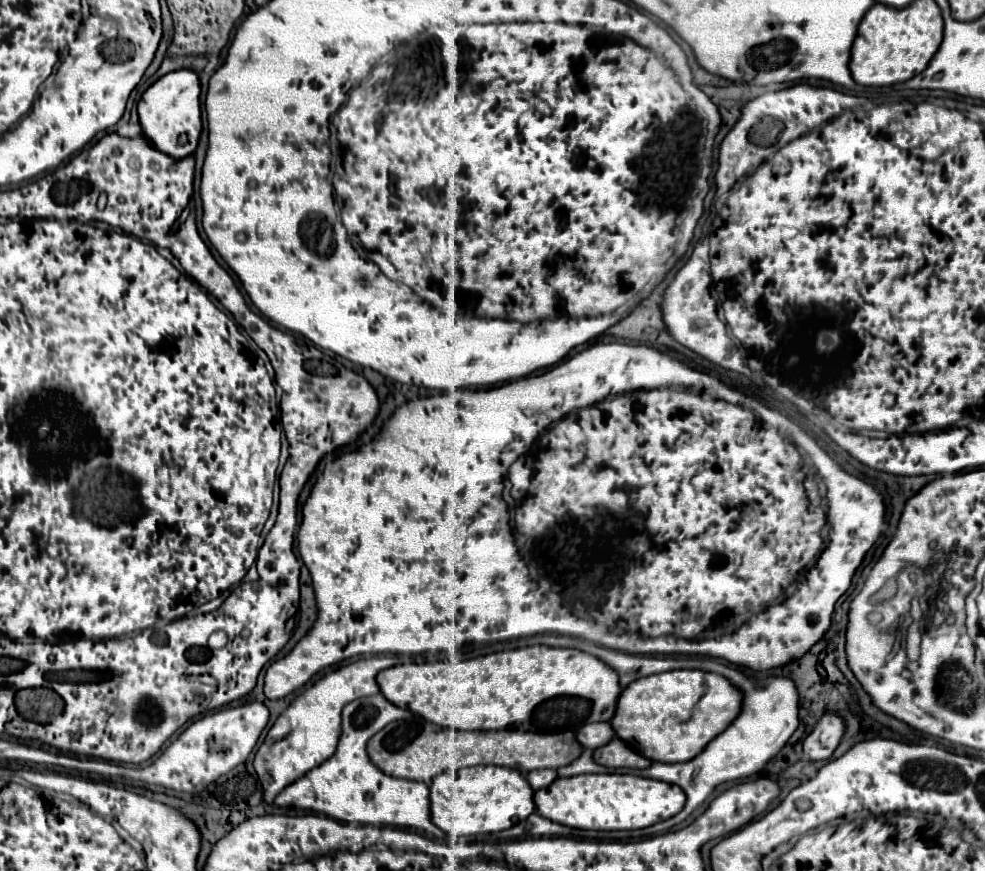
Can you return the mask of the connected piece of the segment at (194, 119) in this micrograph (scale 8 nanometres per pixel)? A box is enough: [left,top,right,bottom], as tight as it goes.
[138,69,202,159]

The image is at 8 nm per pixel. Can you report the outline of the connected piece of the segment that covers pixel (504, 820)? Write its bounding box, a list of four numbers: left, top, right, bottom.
[430,765,534,837]

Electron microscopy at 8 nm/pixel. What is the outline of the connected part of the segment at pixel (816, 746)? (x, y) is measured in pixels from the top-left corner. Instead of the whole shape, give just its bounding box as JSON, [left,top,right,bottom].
[804,711,844,761]

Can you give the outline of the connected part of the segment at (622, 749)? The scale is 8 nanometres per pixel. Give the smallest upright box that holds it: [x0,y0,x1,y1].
[592,737,652,769]

